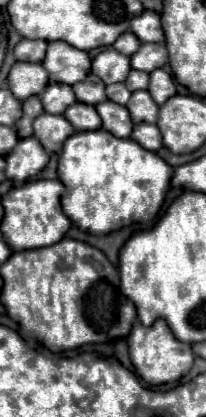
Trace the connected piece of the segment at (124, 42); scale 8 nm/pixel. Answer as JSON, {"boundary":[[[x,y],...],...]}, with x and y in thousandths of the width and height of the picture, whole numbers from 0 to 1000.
{"boundary":[[[602,77],[602,82],[573,86],[573,96],[563,96],[544,110],[553,110],[573,125],[592,125],[592,129],[641,134],[641,129],[680,115],[680,96],[670,96],[660,82],[641,82],[641,77]]]}

